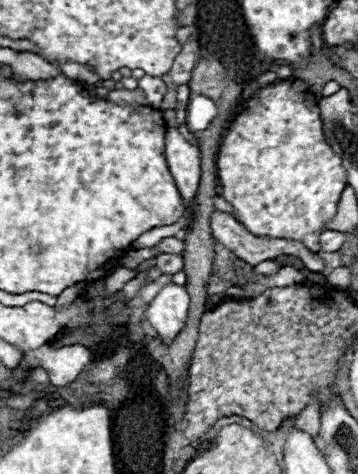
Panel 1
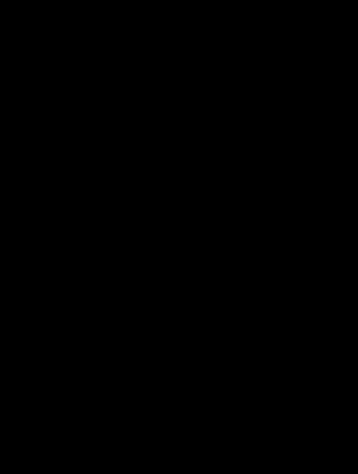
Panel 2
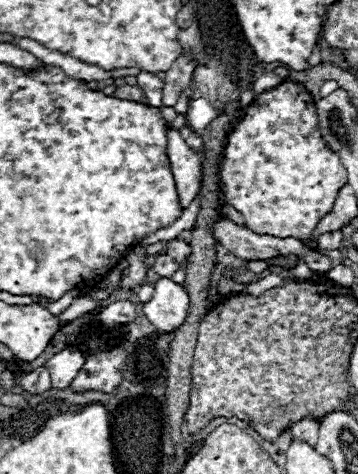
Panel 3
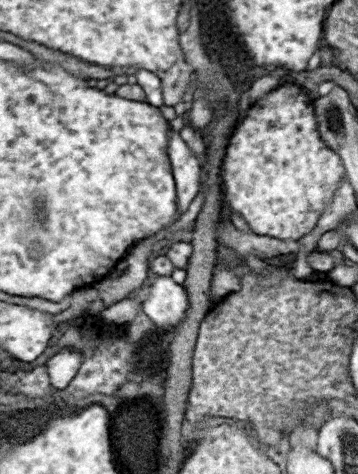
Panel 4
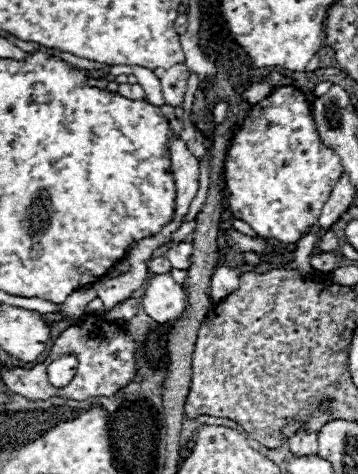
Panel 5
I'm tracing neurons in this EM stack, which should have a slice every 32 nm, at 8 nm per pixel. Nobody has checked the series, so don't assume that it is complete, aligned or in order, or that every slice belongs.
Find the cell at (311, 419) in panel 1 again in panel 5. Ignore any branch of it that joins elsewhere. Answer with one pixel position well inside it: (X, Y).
(303, 442)

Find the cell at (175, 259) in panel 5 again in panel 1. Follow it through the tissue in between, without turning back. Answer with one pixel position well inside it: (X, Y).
(169, 245)

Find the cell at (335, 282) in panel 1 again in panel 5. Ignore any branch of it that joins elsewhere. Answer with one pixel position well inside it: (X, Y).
(347, 276)

